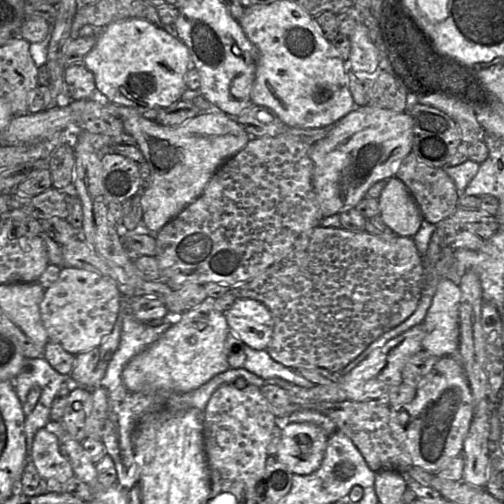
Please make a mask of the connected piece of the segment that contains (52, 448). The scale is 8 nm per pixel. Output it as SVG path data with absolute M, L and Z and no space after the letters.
M50 420L46 427L41 428L35 434L30 450L30 460L36 466L39 475L45 480L56 479L60 483L66 483L74 476L74 471L66 455L61 452L59 437L52 430L51 424Z

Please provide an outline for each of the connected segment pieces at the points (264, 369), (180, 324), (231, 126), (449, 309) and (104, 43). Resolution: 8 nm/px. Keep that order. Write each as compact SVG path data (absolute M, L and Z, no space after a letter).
M244 343L243 348L246 355L243 368L257 376L265 380L281 378L292 384L305 388L311 388L316 385L298 374L295 369L276 362L266 349L255 350Z
M207 297L198 306L184 311L184 313L180 317L175 318L175 321L171 325L171 327L158 340L152 343L146 350L144 350L143 352L135 356L133 359L131 359L128 362L128 364L125 366L122 373L122 379L126 388L132 392L165 391L170 393L187 393L205 384L215 375L228 370L230 367L229 367L227 356L225 353L225 343L226 343L226 338L227 338L228 332L230 331L230 328L228 326L225 314L214 307L214 302L215 302L215 299Z
M199 113L183 125L167 127L149 120L142 115L123 119L125 133L136 140L148 163L152 182L148 189L140 192L143 204L142 225L152 234L158 233L204 191L214 173L231 157L242 150L251 136L229 115L225 113Z
M442 278L423 321L425 337L422 350L437 358L457 354L460 342L460 296L459 286Z
M139 18L115 21L98 31L97 42L83 59L82 65L93 73L99 95L112 104L134 109L162 109L181 100L188 89L186 74L190 69L190 52L179 38Z

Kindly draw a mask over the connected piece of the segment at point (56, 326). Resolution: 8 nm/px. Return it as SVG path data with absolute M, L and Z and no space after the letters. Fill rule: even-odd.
M72 266L61 268L58 280L45 290L41 317L50 341L60 344L73 355L99 347L112 331L121 307L122 294L114 279L95 271Z

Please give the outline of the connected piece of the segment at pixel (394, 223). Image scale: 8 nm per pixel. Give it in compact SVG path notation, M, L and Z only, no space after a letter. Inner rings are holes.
M398 178L387 180L379 198L379 216L400 237L412 237L418 232L423 217L407 186Z

